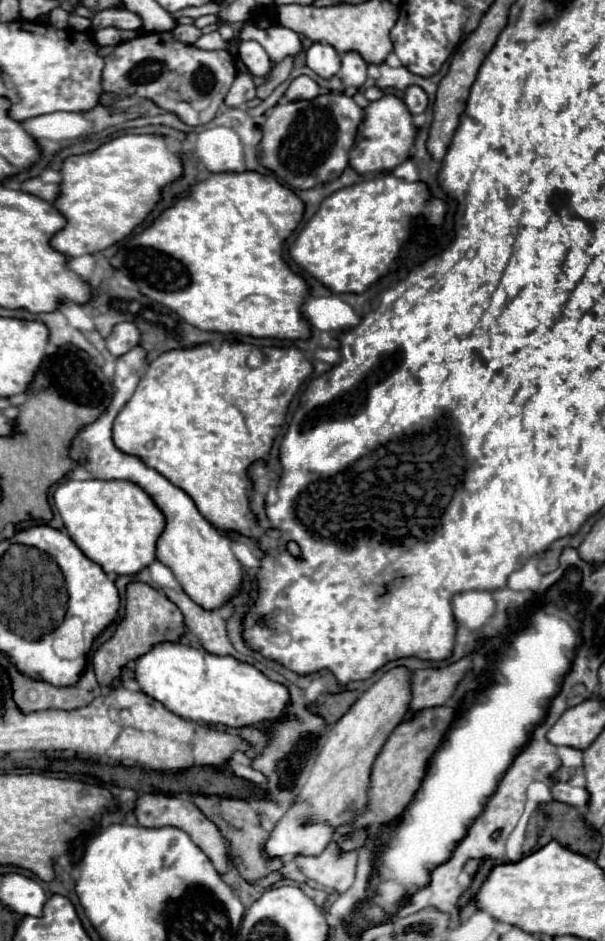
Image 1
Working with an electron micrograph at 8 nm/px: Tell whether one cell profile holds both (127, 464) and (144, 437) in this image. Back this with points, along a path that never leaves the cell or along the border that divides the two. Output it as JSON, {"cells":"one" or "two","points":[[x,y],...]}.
{"cells":"two","points":[[127,402],[113,421],[113,443],[123,453],[136,455],[145,462],[145,465],[155,469],[155,471],[158,471],[166,478]]}

